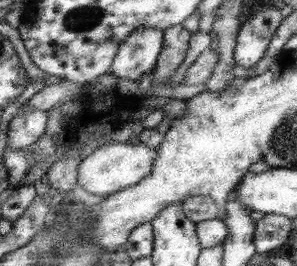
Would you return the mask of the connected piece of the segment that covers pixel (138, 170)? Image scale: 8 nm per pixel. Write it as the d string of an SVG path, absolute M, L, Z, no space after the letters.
M114 142L98 148L88 156L80 167L79 184L95 196L108 197L120 191L130 189L147 180L154 171L159 147L148 147L146 143Z

